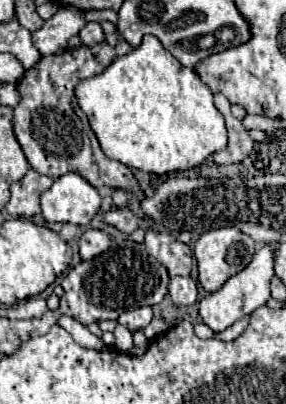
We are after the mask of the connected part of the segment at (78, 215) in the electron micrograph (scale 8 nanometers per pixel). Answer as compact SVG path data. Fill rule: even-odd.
M67 173L59 177L51 189L41 193L41 209L43 217L49 223L75 223L75 225L89 225L89 221L101 209L101 197L93 185L89 185L81 175Z

